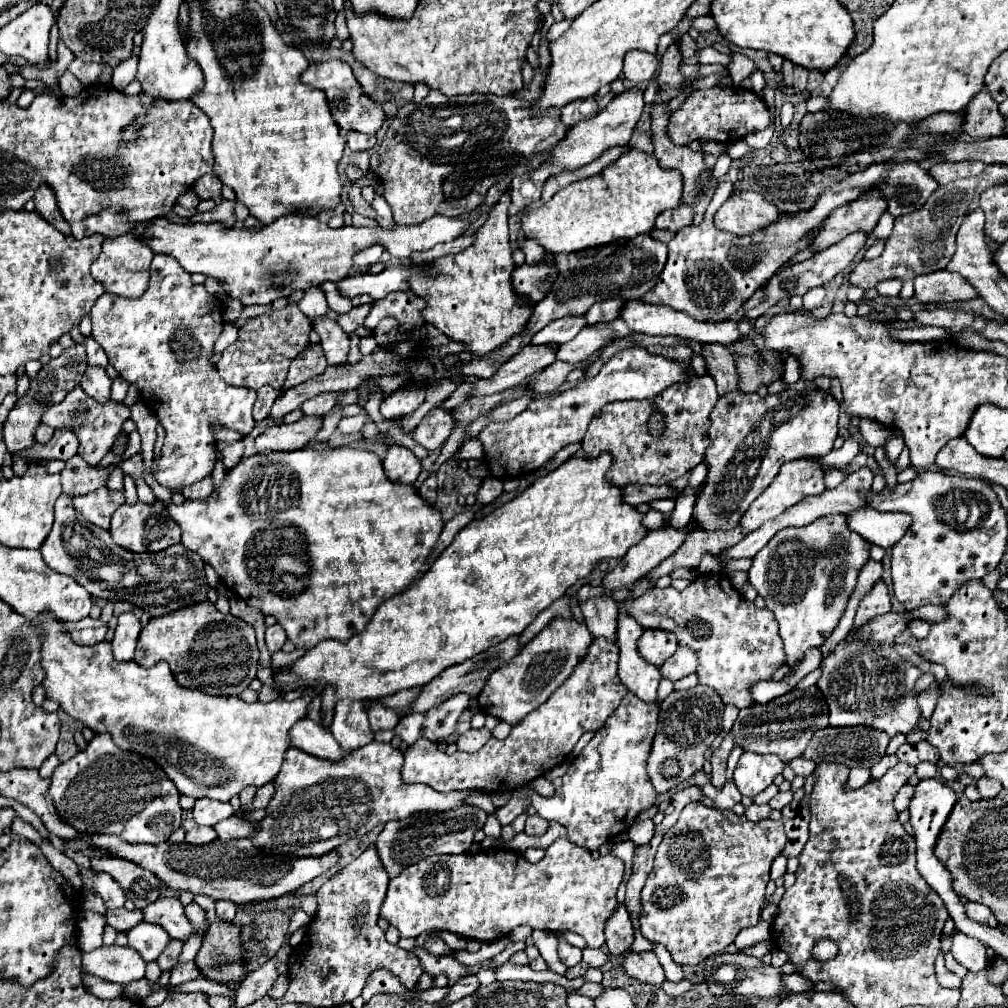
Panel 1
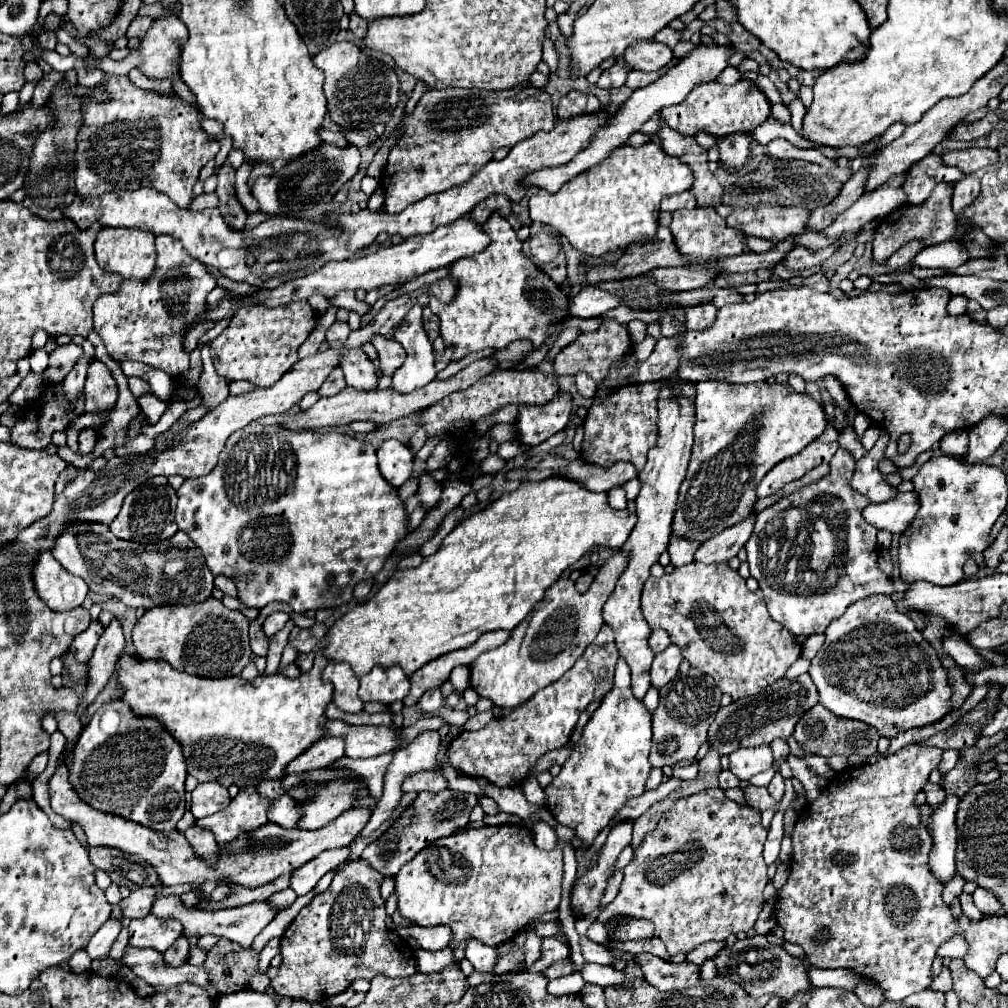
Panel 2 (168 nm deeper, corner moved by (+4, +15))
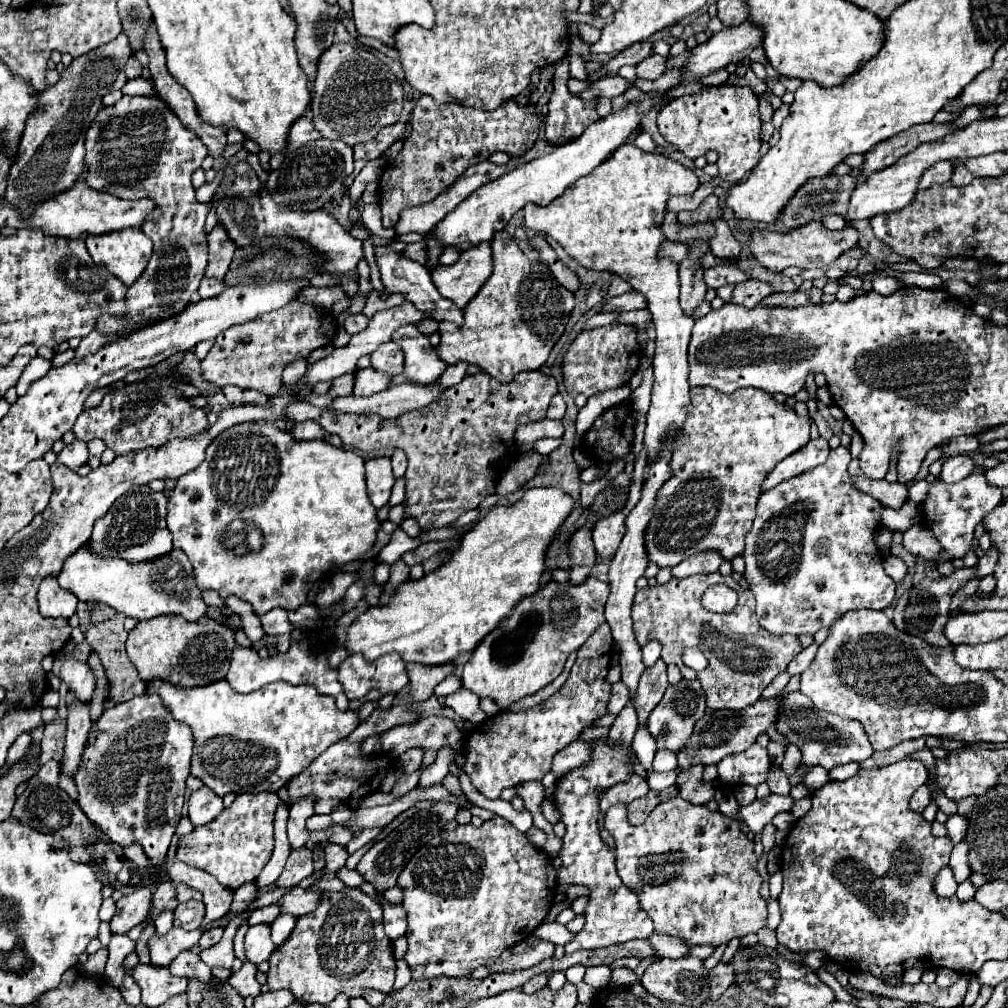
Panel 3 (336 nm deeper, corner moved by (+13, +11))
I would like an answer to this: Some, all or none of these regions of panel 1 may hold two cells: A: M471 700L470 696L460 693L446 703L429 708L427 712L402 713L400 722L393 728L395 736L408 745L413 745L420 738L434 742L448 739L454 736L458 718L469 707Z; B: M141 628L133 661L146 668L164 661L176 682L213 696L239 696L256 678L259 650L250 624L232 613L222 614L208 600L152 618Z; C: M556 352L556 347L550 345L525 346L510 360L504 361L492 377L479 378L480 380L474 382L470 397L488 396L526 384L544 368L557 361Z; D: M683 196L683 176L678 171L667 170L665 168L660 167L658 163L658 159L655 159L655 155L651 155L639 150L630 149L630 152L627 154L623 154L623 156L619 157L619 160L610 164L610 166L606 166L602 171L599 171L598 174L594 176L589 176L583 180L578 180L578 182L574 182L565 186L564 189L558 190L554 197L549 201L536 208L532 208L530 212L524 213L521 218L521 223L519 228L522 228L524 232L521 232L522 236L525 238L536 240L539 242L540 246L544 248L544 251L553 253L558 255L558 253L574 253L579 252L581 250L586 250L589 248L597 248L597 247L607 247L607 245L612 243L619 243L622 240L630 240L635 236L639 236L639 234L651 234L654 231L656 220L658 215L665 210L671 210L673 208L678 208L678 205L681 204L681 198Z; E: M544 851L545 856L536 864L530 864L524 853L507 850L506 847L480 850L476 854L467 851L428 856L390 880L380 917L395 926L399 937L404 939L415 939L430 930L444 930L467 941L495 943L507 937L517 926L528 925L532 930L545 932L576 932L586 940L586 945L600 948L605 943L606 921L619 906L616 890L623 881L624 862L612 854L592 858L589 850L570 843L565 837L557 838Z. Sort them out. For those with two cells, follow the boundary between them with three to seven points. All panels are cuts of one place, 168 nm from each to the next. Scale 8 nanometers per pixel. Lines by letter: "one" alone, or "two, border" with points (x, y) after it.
A: one
B: one
C: one
D: one
E: one

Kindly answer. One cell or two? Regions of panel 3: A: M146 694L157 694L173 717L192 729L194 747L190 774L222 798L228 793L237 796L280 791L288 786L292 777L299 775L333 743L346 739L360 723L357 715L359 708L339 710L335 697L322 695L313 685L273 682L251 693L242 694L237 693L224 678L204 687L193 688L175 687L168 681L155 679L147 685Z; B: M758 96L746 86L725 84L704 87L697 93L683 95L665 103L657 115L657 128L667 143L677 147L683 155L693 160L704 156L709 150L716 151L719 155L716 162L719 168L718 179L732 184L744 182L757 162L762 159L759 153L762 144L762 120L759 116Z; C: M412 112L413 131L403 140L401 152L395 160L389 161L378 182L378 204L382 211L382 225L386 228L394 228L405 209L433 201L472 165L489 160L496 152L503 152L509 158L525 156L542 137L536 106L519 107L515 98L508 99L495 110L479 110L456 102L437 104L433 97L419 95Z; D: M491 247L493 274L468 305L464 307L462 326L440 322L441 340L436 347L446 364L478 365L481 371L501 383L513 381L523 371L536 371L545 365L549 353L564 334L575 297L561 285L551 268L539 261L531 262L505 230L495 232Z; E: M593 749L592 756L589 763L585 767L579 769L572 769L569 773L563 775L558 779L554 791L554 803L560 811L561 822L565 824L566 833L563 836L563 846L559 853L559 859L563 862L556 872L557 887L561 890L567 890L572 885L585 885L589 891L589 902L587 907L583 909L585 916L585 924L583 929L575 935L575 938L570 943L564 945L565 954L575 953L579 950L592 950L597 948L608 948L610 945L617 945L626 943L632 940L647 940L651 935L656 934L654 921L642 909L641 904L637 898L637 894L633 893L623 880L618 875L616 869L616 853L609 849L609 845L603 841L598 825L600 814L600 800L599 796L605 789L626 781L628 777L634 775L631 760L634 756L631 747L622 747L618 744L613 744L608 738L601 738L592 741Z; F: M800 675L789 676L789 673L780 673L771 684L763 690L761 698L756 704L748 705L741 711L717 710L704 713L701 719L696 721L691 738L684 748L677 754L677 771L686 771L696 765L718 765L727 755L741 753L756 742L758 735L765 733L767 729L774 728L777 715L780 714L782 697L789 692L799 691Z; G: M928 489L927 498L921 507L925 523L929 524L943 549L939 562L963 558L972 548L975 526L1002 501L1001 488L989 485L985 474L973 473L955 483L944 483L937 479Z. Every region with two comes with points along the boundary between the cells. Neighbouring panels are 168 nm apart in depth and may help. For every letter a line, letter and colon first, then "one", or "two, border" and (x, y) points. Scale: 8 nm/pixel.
A: one
B: one
C: one
D: one
E: one
F: two, border (790, 676), (788, 683), (782, 691), (771, 698), (761, 698)
G: one

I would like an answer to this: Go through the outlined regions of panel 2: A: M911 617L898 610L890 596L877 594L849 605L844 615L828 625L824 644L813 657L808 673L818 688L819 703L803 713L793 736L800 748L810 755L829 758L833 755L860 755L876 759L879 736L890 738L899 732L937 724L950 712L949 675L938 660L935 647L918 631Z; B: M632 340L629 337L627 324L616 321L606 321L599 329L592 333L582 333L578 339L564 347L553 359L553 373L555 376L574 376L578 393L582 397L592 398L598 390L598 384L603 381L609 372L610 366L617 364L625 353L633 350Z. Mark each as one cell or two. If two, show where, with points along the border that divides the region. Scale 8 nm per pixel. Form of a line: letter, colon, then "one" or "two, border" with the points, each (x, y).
A: two, border (819, 702), (835, 715), (866, 722), (879, 735)
B: two, border (574, 376), (580, 370), (584, 371), (597, 384)

